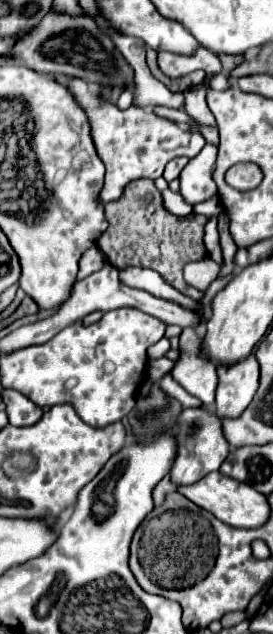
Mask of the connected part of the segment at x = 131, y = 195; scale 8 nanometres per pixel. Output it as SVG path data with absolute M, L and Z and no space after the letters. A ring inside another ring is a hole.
M132 180L122 198L118 202L108 202L104 206L108 230L100 236L98 248L106 254L106 260L118 270L128 266L140 266L156 270L170 286L180 290L182 294L202 300L204 292L192 288L182 278L182 268L192 260L206 258L204 246L204 226L208 222L206 216L190 214L186 218L178 218L164 208L164 200L154 180Z

